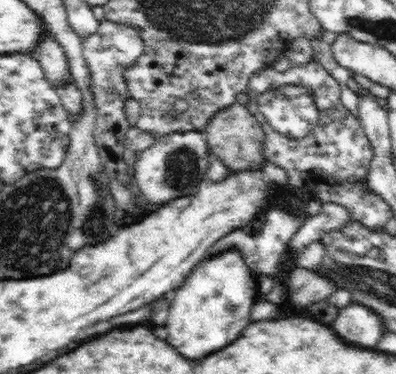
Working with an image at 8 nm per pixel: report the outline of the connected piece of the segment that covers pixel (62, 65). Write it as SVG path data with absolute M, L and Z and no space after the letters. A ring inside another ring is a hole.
M49 31L39 38L31 55L40 63L48 83L54 89L57 90L60 85L65 85L68 81L74 81L64 49Z

